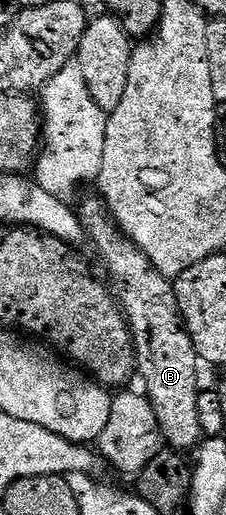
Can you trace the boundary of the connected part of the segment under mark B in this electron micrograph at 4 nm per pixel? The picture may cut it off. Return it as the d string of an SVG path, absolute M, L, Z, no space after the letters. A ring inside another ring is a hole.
M94 197L88 198L82 206L77 206L76 212L81 228L86 228L86 233L110 276L109 288L130 326L130 336L134 338L136 373L139 378L142 376L142 381L146 384L144 393L154 408L161 440L165 444L167 441L170 444L167 446L174 451L197 450L204 437L198 410L200 354L194 350L190 334L182 323L174 286L119 231L111 218L110 210L106 208L106 202Z

